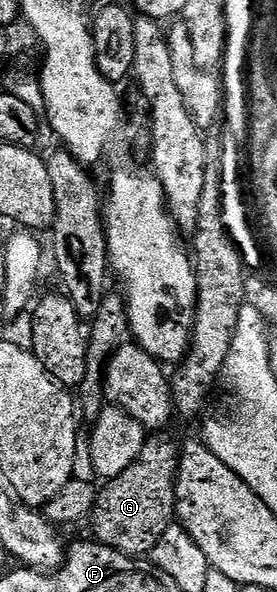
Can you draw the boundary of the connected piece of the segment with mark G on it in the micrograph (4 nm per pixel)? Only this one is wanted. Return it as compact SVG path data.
M153 434L148 437L135 462L123 470L115 479L108 481L97 494L96 504L91 513L93 532L98 544L119 550L124 556L148 557L149 552L163 538L163 530L174 523L177 511L177 465L179 463L179 444L168 440L165 434Z

